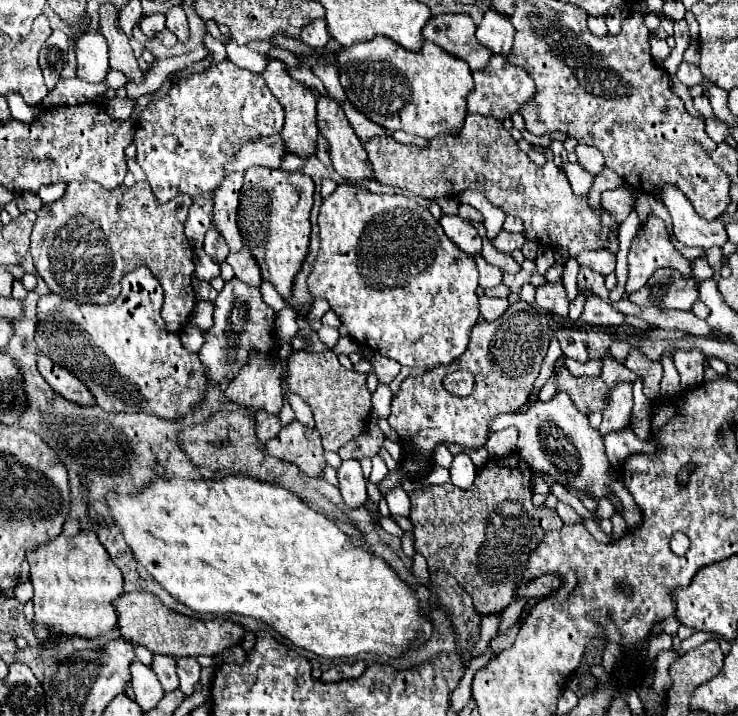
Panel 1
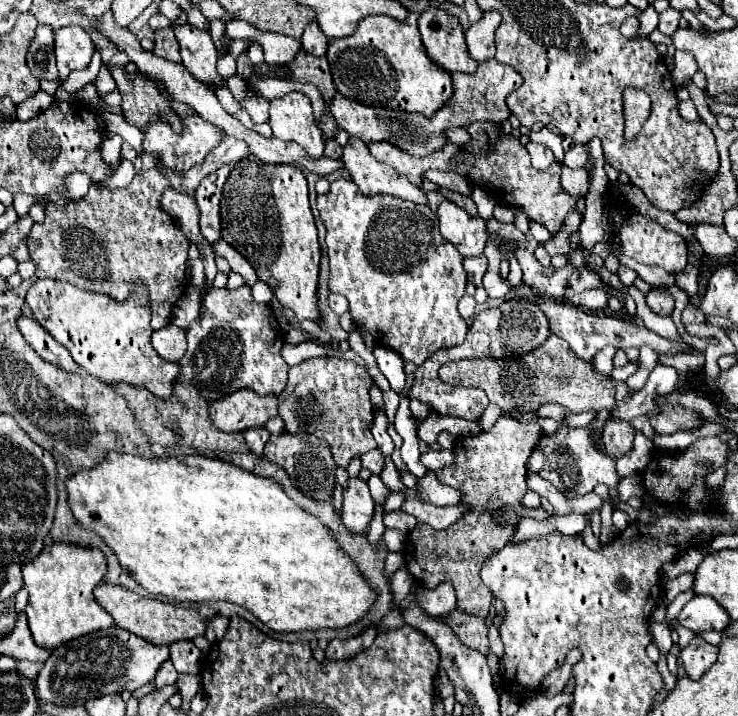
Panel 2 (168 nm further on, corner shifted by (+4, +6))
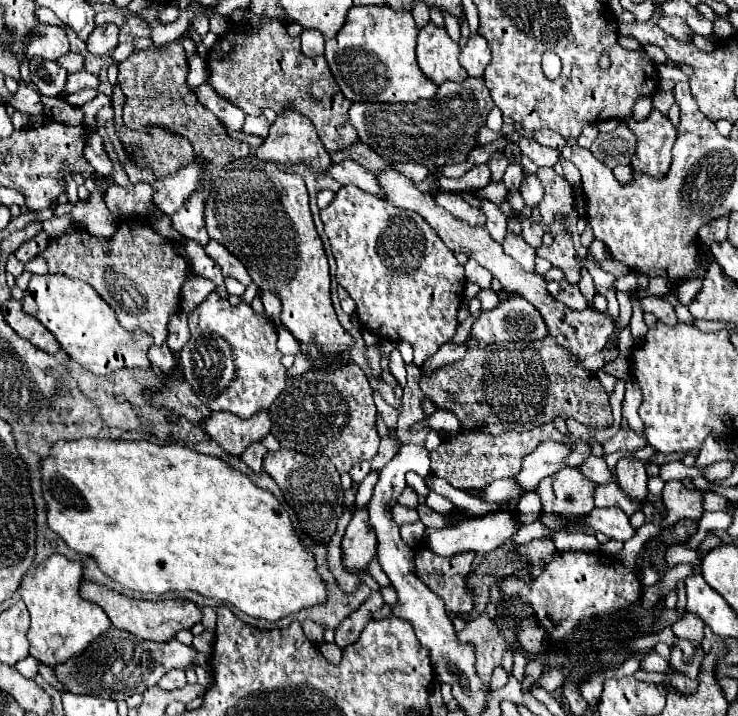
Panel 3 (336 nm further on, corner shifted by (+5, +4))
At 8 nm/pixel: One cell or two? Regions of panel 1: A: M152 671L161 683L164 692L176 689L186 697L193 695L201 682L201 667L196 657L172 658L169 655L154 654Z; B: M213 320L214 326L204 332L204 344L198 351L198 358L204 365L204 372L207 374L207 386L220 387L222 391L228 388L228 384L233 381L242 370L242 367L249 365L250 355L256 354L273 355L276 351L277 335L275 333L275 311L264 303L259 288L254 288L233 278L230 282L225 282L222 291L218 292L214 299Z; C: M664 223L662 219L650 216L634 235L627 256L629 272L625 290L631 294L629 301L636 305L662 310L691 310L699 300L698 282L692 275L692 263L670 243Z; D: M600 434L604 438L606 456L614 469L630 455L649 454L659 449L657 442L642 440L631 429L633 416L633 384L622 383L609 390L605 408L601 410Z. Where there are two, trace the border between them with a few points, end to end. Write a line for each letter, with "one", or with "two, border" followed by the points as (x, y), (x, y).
A: two, border (177, 658), (175, 672), (179, 688)
B: one
C: two, border (692, 278), (684, 277), (672, 268), (662, 267), (657, 269), (643, 286), (630, 293)
D: two, border (630, 427), (610, 432), (603, 436)

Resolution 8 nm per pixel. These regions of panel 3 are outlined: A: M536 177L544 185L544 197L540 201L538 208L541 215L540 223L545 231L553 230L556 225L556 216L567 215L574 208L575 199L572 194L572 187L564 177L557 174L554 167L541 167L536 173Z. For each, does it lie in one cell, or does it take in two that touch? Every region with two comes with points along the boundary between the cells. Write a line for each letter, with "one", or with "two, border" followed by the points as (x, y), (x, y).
A: one

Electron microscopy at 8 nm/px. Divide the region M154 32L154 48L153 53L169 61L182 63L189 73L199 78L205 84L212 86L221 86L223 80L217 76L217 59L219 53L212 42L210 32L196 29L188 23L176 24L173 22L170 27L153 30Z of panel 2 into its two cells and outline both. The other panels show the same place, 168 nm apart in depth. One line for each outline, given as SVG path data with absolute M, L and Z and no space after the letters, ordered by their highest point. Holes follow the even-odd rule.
M188 23L171 24L173 36L181 56L181 63L205 84L221 86L223 80L217 76L217 59L219 53L212 42L210 32L196 29Z
M171 27L153 30L154 32L154 48L153 53L169 61L181 63L181 56L177 46L176 37L173 36Z

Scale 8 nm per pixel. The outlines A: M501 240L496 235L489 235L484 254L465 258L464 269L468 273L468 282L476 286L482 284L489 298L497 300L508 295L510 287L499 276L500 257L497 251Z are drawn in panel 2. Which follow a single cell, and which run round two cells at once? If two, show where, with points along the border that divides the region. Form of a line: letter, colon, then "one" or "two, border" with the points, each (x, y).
A: two, border (484, 254), (487, 260), (487, 268), (483, 274), (482, 283)

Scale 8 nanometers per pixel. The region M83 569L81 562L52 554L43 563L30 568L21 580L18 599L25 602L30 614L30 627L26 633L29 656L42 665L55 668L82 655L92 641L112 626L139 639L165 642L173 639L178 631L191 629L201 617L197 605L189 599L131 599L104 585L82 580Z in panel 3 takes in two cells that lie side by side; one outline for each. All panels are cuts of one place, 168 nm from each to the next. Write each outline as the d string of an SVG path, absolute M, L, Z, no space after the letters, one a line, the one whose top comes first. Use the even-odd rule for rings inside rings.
M52 554L43 563L30 568L21 580L18 599L25 602L30 614L30 627L26 633L29 656L42 665L55 668L82 655L92 641L112 627L109 617L99 605L80 597L83 569L81 562Z
M82 580L80 582L79 595L81 598L99 605L109 617L112 626L116 629L128 631L139 637L139 639L151 640L155 642L170 641L182 629L191 629L201 617L199 609L193 601L189 599L161 599L161 601L139 601L125 597L109 587L101 584L92 583L92 581Z

